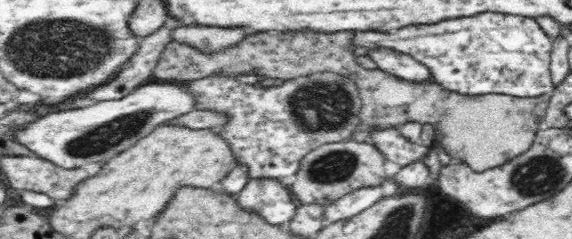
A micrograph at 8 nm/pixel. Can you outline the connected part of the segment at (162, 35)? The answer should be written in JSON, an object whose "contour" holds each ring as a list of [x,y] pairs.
{"contour":[[[161,27],[159,31],[153,32],[151,35],[141,40],[138,50],[133,54],[132,59],[121,66],[121,71],[117,73],[117,78],[113,83],[105,83],[105,87],[101,85],[101,91],[91,91],[89,95],[85,95],[83,99],[95,99],[93,103],[101,100],[121,99],[129,94],[135,87],[141,87],[144,80],[149,79],[153,73],[153,69],[157,67],[159,55],[164,51],[165,45],[169,43],[169,27]]]}

